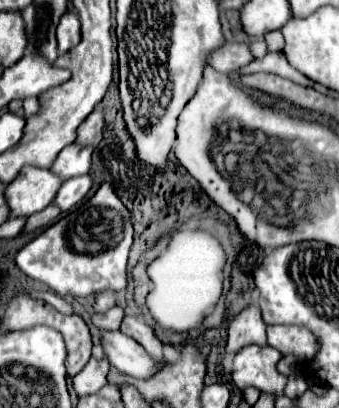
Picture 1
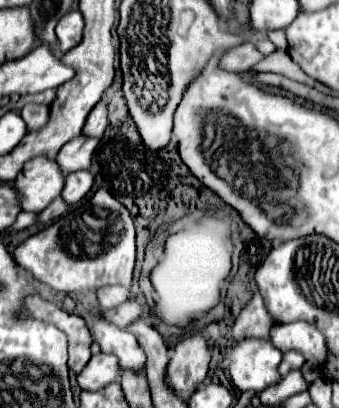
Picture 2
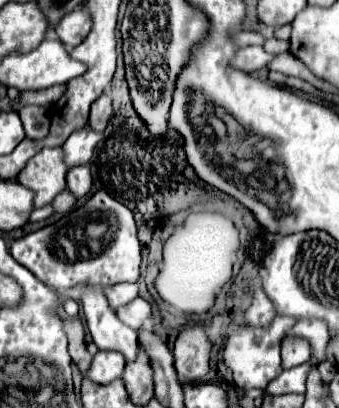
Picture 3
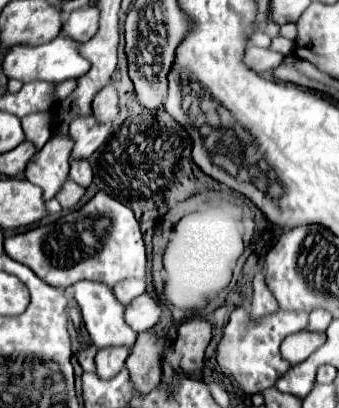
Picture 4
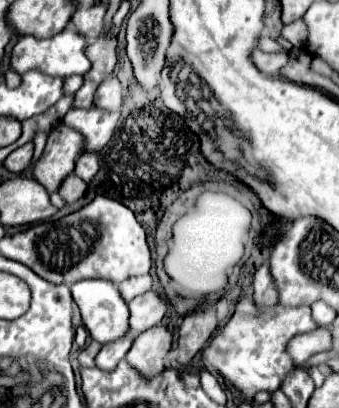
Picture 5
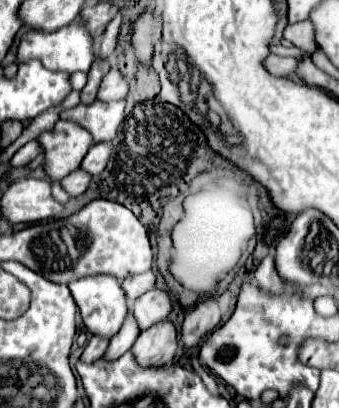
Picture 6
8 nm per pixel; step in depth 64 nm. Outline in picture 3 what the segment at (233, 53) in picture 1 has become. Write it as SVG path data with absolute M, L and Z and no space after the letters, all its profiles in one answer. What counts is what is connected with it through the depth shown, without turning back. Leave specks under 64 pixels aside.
M246 46L240 48L236 52L236 56L232 58L232 68L240 68L244 72L254 72L254 70L264 70L266 64L272 60L274 56L264 52L260 46Z

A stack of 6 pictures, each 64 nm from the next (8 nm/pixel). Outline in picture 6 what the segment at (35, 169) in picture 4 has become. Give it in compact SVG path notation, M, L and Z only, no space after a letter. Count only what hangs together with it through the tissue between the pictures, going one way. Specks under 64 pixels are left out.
M58 120L38 142L44 146L44 172L50 182L58 182L80 168L82 158L92 146L92 136L74 122Z

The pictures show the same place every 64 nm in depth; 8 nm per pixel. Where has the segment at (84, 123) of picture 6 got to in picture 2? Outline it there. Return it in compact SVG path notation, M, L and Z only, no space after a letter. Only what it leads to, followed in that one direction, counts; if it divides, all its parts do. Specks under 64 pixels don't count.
M78 136L78 138L70 140L68 144L64 144L64 148L56 156L56 164L60 166L64 176L78 172L78 170L88 170L90 160L92 160L92 152L96 146L98 146L96 138Z

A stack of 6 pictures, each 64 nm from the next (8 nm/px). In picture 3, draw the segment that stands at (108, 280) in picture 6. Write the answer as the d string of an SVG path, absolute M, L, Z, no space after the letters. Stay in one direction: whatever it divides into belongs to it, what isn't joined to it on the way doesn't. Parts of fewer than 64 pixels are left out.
M80 288L80 300L82 300L82 308L84 308L84 314L86 314L86 324L88 324L88 330L92 334L92 340L96 342L96 346L100 350L114 350L114 352L120 352L126 362L132 362L136 360L138 352L140 352L140 346L138 346L138 340L136 340L136 332L128 326L124 326L118 318L116 318L116 312L108 306L108 300L102 292L102 288Z

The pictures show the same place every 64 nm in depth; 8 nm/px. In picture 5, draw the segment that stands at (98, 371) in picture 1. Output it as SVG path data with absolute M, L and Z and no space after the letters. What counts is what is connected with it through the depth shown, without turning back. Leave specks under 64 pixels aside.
M130 332L128 336L116 340L116 342L110 342L108 346L102 346L102 350L98 352L96 356L96 366L100 366L100 370L104 372L112 372L116 368L116 364L126 356L126 352L130 350L132 342L134 342L134 332Z

